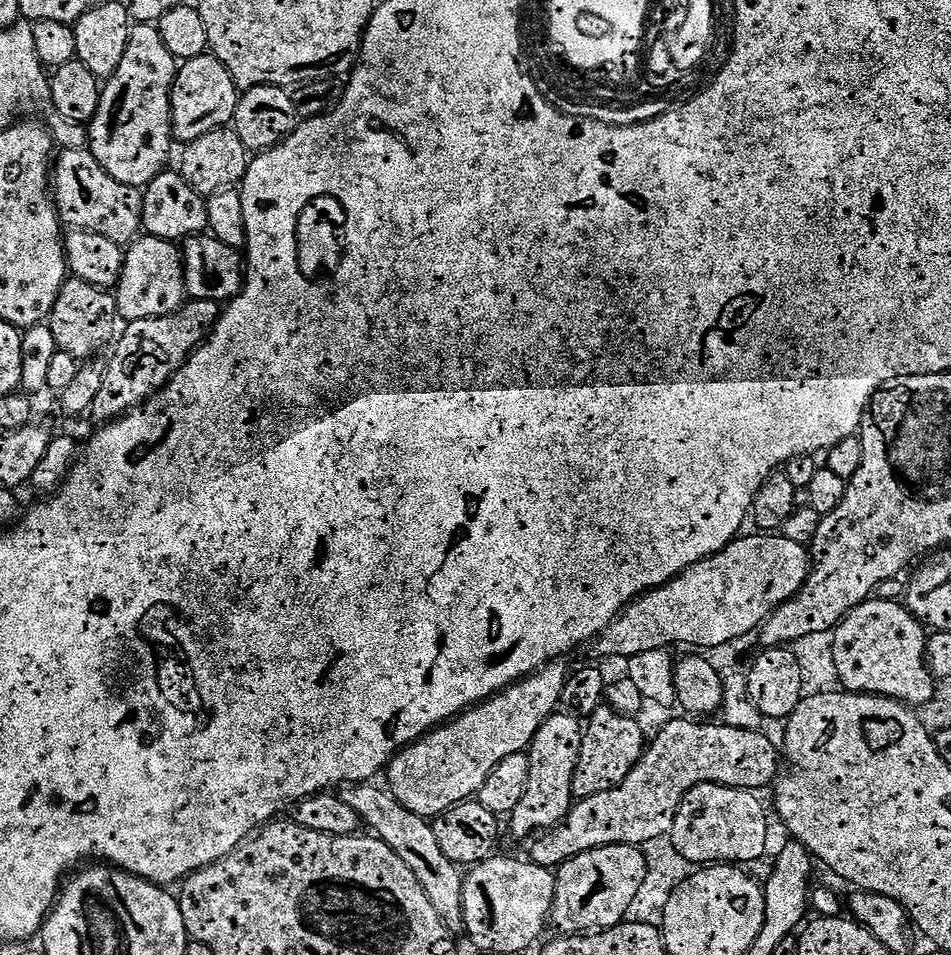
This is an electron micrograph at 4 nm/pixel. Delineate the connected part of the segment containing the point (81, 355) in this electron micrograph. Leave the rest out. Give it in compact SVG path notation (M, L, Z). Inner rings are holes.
M76 277L65 281L59 296L52 307L46 325L54 334L59 351L66 352L77 360L88 360L102 348L113 343L118 327L115 295Z

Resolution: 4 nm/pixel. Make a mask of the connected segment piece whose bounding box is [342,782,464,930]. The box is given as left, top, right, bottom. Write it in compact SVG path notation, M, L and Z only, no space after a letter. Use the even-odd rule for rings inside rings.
M372 782L349 784L342 792L344 802L360 816L365 825L368 826L369 824L370 827L376 828L372 829L375 835L384 840L386 846L390 846L390 850L394 850L394 854L398 854L398 858L402 858L402 862L406 862L406 866L410 866L410 870L414 870L414 878L418 878L418 882L422 882L422 890L426 890L426 898L430 898L434 910L438 910L438 914L444 919L444 923L448 925L449 929L463 929L462 894L464 893L464 876L461 869L450 858L446 858L446 854L442 854L442 846L438 846L438 838L434 838L432 825L425 817L414 814L406 806L402 806L402 802L398 802L392 797L392 793L387 787L375 788L376 786Z

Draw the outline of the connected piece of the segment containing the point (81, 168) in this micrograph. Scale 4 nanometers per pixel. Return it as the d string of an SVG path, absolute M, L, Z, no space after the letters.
M87 147L68 148L55 157L50 187L56 210L65 225L72 224L68 226L81 232L102 234L102 238L110 238L110 242L121 246L128 246L141 235L144 201L141 189L110 178Z

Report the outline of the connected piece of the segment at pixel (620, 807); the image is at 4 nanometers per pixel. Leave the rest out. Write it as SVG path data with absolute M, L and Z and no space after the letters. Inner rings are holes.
M692 718L672 720L656 736L656 741L645 747L640 761L630 770L630 774L616 788L609 792L594 794L590 798L573 803L565 820L555 828L537 835L531 841L532 853L530 859L533 864L543 868L559 869L570 858L583 852L589 852L602 846L611 844L635 844L645 846L659 836L667 837L674 826L676 811L684 801L684 795L699 784L721 784L727 788L746 788L761 790L775 785L782 772L782 752L770 737L764 736L763 731L734 729L723 722L697 722Z

